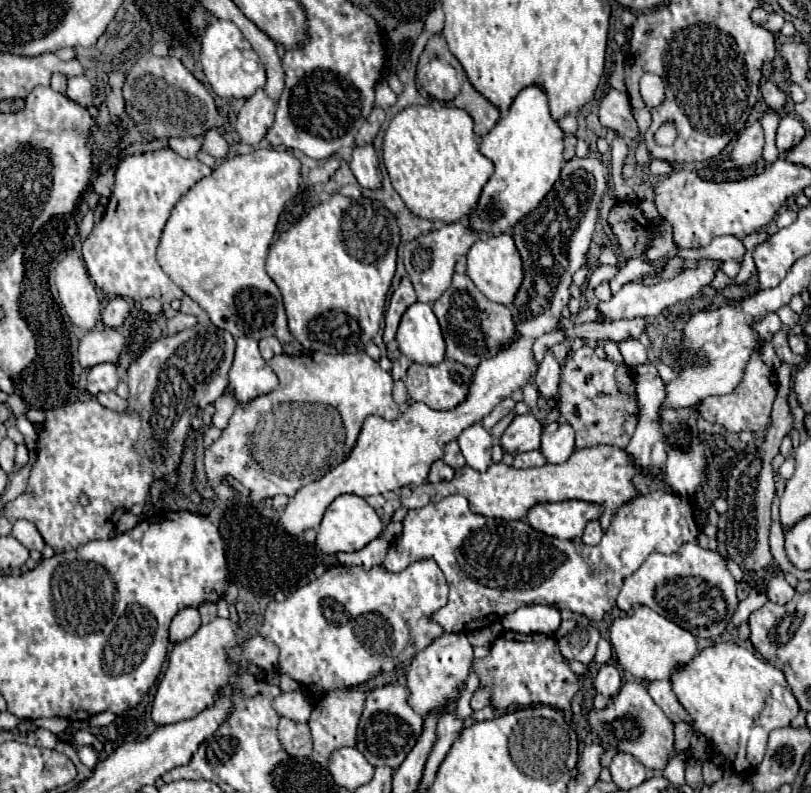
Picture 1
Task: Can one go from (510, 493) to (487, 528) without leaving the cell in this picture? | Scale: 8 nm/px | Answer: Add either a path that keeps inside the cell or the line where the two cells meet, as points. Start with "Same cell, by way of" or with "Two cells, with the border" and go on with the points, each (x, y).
Two cells, with the border (440, 501), (450, 495), (463, 495), (468, 499), (470, 509), (474, 513), (479, 513), (484, 515), (484, 517), (505, 519), (506, 521), (525, 520)

